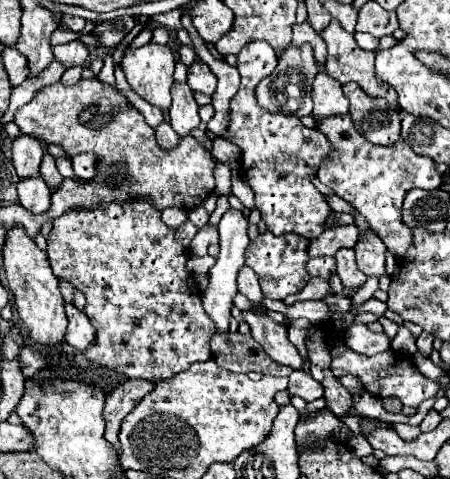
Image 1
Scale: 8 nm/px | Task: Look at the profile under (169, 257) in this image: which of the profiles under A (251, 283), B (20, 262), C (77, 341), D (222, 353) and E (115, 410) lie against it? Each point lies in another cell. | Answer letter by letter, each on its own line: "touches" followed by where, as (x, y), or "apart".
A: apart
B: touches (50, 266)
C: touches (94, 329)
D: touches (209, 346)
E: touches (143, 379)

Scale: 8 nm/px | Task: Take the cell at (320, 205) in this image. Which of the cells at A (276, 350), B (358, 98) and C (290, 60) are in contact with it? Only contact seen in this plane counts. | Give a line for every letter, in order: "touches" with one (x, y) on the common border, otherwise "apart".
A: apart
B: apart
C: touches (259, 102)

